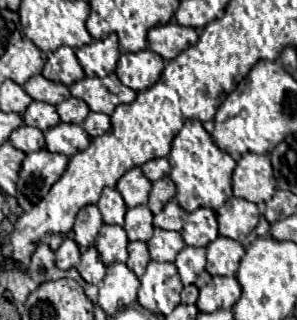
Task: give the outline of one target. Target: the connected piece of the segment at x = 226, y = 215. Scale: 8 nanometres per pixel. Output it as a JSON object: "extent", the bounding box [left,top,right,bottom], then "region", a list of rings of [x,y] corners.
{"extent":[216,198,260,242],"region":[[[228,198],[224,206],[216,210],[220,234],[226,238],[232,238],[236,242],[242,242],[256,226],[260,220],[260,212],[256,204],[244,200],[244,198]]]}

